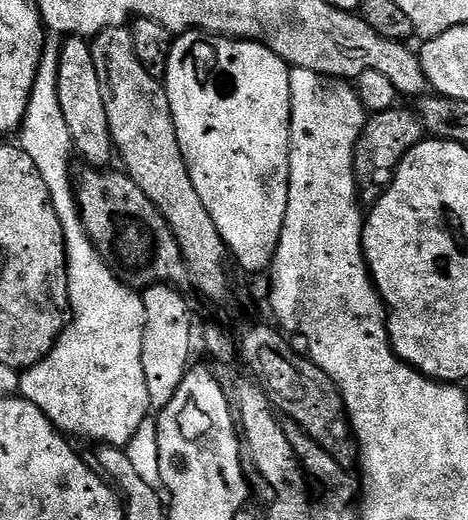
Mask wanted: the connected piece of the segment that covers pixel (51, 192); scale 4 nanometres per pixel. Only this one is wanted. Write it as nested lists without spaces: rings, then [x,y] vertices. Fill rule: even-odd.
[[[47,32],[42,43],[42,58],[30,92],[30,102],[20,126],[22,141],[20,148],[36,163],[44,183],[48,187],[48,195],[56,207],[56,215],[60,219],[62,229],[66,233],[66,270],[68,271],[68,291],[70,292],[70,312],[66,322],[66,330],[58,337],[52,351],[40,363],[25,370],[20,377],[20,393],[31,401],[54,428],[63,435],[87,437],[90,441],[98,441],[99,446],[112,445],[125,447],[132,435],[136,435],[136,427],[150,413],[147,384],[144,381],[141,348],[143,346],[145,327],[145,305],[143,294],[132,289],[120,280],[114,270],[100,256],[90,237],[82,225],[82,213],[78,210],[75,178],[70,178],[70,157],[74,153],[72,135],[68,135],[68,123],[64,123],[64,111],[60,111],[60,99],[56,95],[56,75],[60,67],[60,51],[63,38],[57,33]]]

